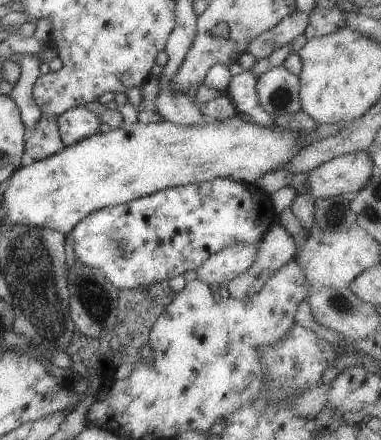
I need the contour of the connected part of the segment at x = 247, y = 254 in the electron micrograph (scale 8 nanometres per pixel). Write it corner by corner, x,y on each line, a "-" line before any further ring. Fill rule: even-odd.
238,243
214,253
197,269
197,279
209,287
225,286
239,274
246,272
255,262
258,244

